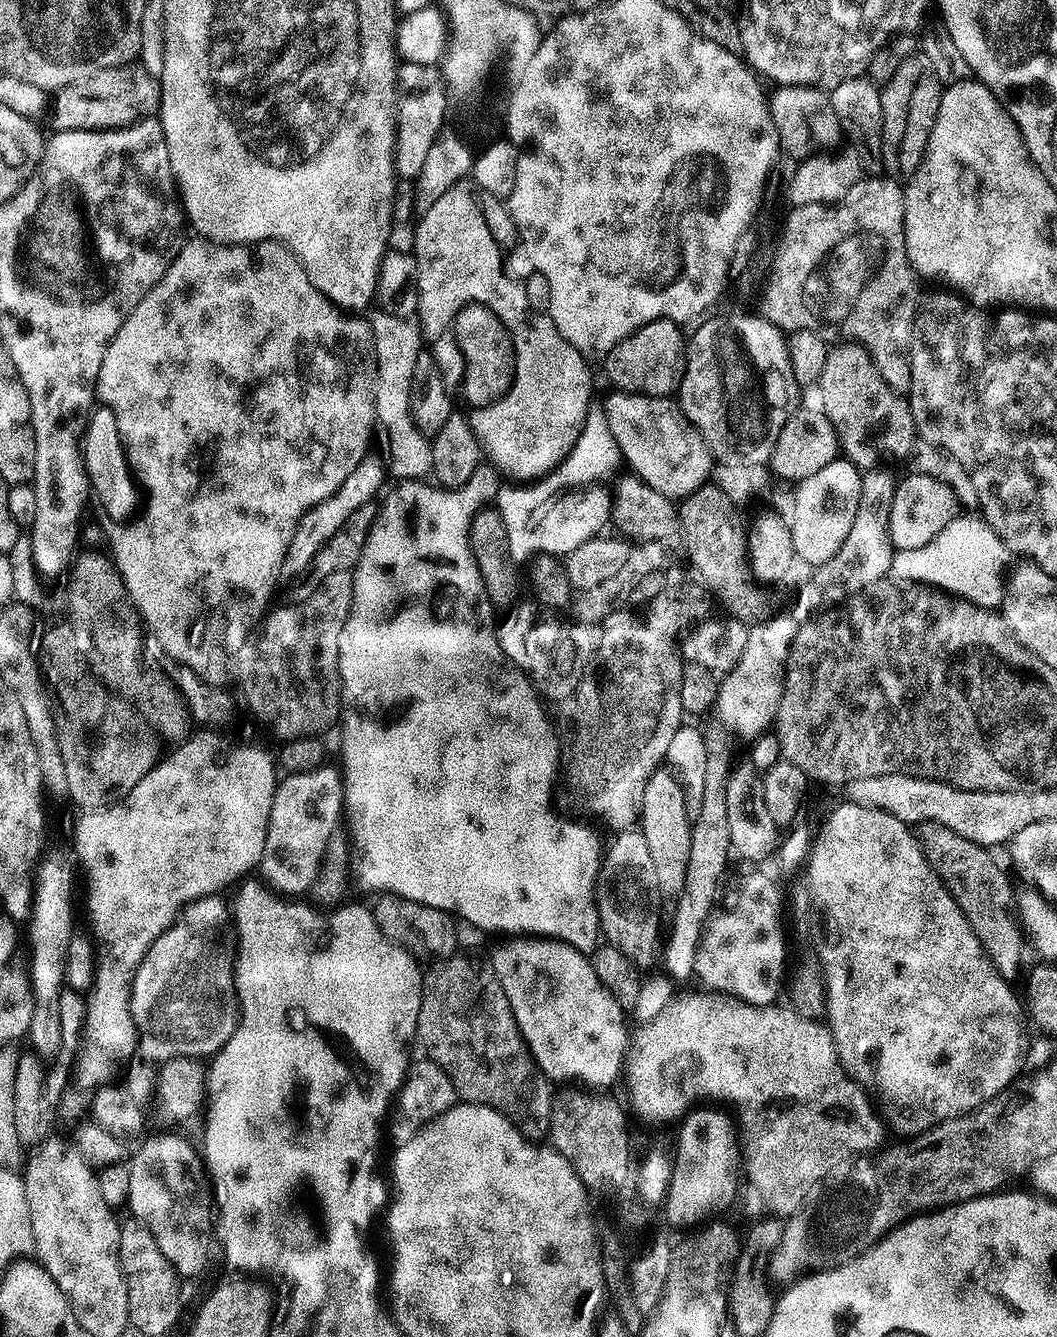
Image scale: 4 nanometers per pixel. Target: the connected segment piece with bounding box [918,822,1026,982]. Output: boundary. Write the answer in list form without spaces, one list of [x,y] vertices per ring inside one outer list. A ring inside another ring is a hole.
[[[938,822],[919,825],[918,839],[926,862],[930,862],[934,874],[938,874],[954,902],[958,902],[985,956],[990,958],[1004,980],[1015,981],[1024,960],[1026,936],[1017,913],[1016,916],[1012,913],[1012,884],[1003,866],[988,853],[991,851],[985,845],[970,842],[970,838],[962,838],[962,834],[954,834],[950,826],[942,826]]]

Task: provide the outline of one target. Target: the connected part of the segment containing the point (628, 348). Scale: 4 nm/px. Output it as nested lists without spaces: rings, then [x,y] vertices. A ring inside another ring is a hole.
[[[655,320],[630,334],[622,342],[610,350],[608,356],[603,357],[604,372],[608,380],[619,391],[635,392],[638,396],[666,396],[671,397],[679,389],[684,377],[684,354],[686,351],[685,333],[680,333],[681,325],[674,320]]]

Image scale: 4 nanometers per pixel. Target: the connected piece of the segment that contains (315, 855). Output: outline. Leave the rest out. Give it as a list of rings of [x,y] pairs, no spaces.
[[[321,762],[305,772],[287,773],[277,783],[274,806],[270,806],[259,875],[275,891],[287,897],[296,898],[307,893],[318,878],[326,854],[326,842],[330,842],[330,834],[334,834],[341,823],[343,807],[344,778],[339,767],[331,768],[328,762]]]

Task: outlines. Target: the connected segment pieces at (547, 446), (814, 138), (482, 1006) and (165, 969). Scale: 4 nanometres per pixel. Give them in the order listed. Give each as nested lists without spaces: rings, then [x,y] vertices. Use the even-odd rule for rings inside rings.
[[[556,340],[556,376],[552,372],[524,372],[524,380],[520,384],[512,384],[499,400],[484,408],[472,408],[467,413],[474,434],[478,438],[483,455],[500,469],[501,473],[517,476],[517,481],[531,482],[550,472],[565,456],[578,434],[582,430],[584,420],[590,414],[588,403],[592,400],[592,372],[588,369],[589,361],[570,342],[560,344]],[[536,388],[540,392],[548,392],[548,388],[556,388],[556,396],[536,396]]]
[[[785,84],[767,97],[770,118],[776,127],[781,149],[799,162],[819,150],[829,149],[842,133],[838,114],[834,114],[831,95],[823,88],[811,88],[805,84]]]
[[[457,954],[443,962],[433,963],[429,968],[432,969],[424,972],[422,1006],[418,1010],[416,1027],[416,1040],[424,1047],[423,1055],[434,1061],[448,1075],[450,1082],[454,1082],[461,1101],[490,1106],[508,1117],[528,1140],[543,1141],[549,1135],[554,1111],[552,1092],[548,1089],[550,1084],[532,1061],[520,1037],[510,1002],[506,1002],[506,994],[491,963],[475,964],[470,957]]]
[[[219,895],[204,896],[186,905],[176,921],[148,947],[132,973],[128,1010],[132,1015],[134,1044],[140,1047],[138,1056],[141,1061],[162,1065],[168,1060],[211,1058],[233,1033],[238,1016],[230,1003],[230,993],[233,991],[232,964],[229,957],[228,960],[224,957],[224,948],[220,945],[224,920],[226,924],[226,904],[220,899]]]

